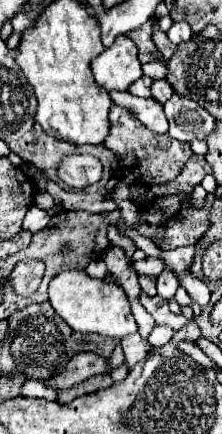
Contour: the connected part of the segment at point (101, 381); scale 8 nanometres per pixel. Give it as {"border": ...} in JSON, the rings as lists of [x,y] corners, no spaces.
{"border":[[[97,374],[97,376],[91,376],[83,382],[79,382],[77,386],[69,388],[67,392],[59,392],[59,402],[71,402],[73,398],[77,396],[83,396],[83,394],[91,394],[91,392],[97,392],[97,390],[103,390],[107,386],[111,386],[113,380],[109,374]]]}

